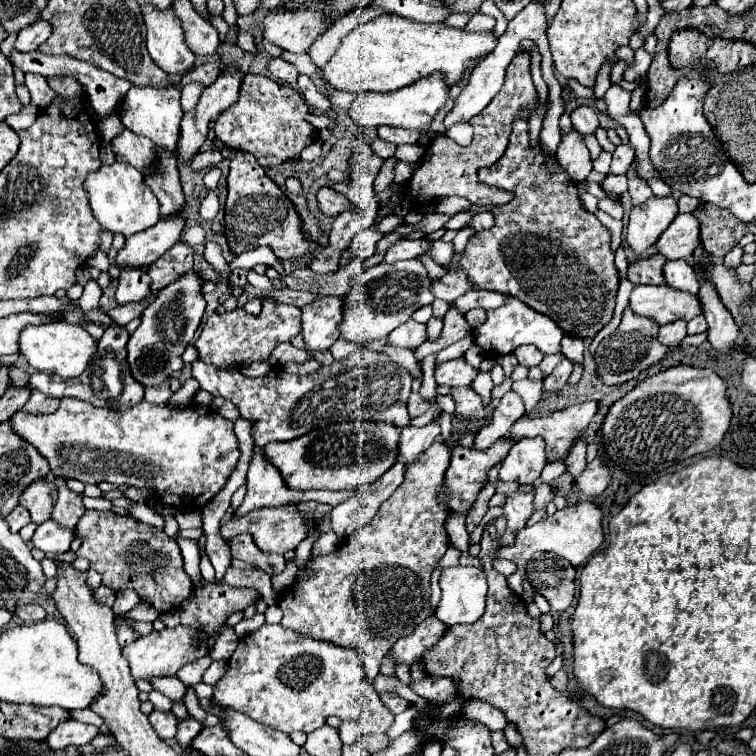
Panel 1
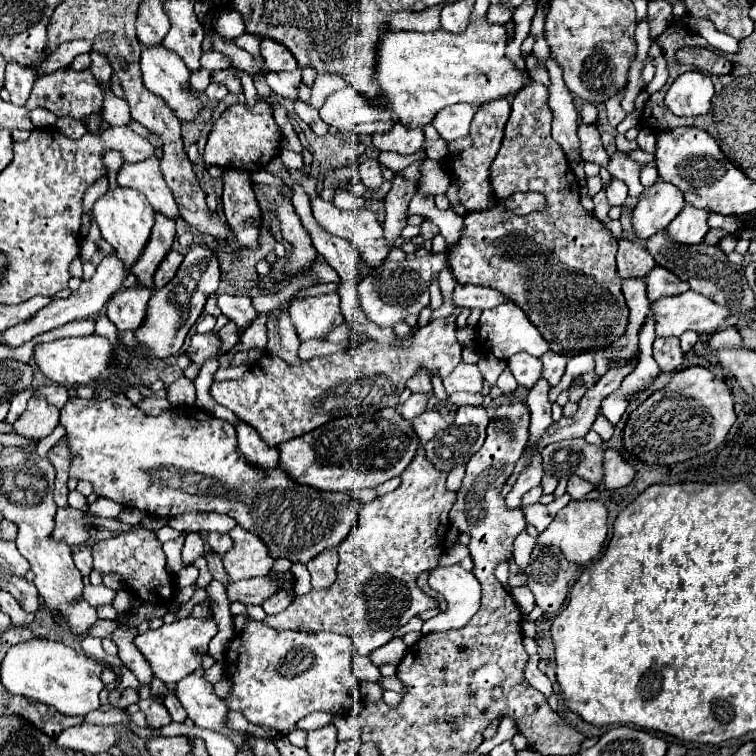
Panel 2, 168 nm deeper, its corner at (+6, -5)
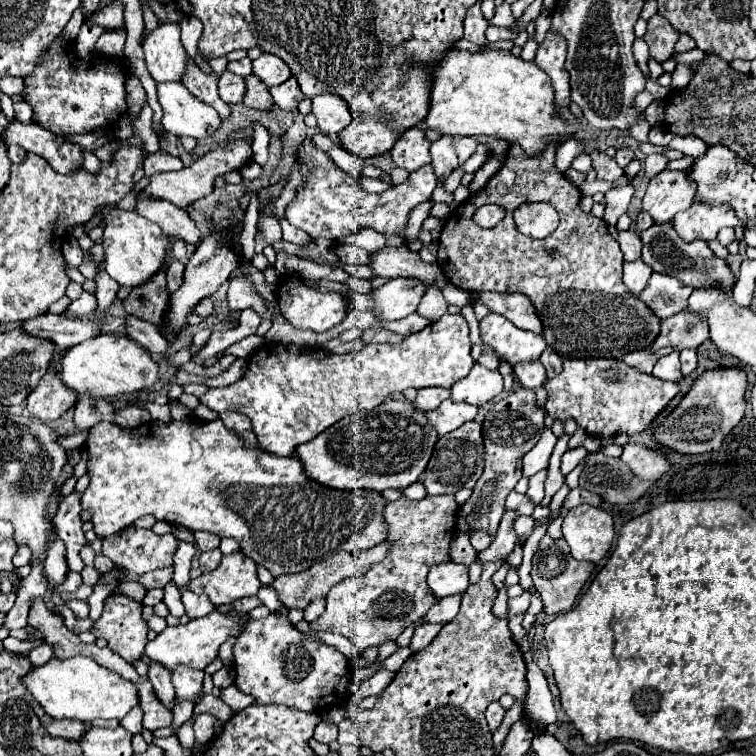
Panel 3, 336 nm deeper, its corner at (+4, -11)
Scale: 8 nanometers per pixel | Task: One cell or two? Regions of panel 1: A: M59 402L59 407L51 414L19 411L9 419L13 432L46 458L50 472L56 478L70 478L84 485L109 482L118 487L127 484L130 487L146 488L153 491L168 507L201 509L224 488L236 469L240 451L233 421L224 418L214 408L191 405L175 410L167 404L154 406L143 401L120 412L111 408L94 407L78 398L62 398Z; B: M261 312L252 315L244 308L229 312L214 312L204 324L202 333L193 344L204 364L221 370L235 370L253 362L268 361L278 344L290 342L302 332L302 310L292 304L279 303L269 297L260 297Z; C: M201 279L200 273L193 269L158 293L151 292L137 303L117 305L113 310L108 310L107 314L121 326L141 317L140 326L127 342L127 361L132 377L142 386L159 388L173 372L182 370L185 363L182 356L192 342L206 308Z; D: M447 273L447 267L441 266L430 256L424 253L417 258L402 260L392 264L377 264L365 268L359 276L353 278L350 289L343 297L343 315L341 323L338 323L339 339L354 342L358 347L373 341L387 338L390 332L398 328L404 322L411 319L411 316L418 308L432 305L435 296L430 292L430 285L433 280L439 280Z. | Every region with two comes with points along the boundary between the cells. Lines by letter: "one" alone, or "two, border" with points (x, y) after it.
A: one
B: one
C: two, border (157, 293), (141, 312), (141, 317)
D: two, border (416, 258), (420, 261), (432, 281)

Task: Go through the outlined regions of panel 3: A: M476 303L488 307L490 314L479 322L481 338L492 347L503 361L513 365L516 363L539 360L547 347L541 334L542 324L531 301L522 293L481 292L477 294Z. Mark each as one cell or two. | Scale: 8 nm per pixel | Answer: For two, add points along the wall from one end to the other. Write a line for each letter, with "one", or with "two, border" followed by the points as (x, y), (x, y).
A: two, border (490, 313), (501, 314), (520, 328), (540, 334)

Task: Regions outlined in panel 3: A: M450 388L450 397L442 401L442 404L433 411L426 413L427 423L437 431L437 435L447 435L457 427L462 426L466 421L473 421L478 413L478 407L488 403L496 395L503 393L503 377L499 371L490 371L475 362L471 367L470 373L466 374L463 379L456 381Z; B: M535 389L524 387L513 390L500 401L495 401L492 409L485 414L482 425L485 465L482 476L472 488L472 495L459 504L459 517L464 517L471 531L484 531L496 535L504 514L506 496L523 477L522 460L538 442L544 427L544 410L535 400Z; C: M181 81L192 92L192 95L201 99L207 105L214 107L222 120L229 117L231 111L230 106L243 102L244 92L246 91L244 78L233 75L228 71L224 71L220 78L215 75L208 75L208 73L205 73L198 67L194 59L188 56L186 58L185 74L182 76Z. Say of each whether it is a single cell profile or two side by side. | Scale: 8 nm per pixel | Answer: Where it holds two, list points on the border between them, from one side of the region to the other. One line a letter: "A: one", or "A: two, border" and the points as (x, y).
A: two, border (449, 398), (455, 401), (474, 404), (477, 407)
B: one
C: two, border (219, 78), (216, 83), (218, 95), (229, 106)

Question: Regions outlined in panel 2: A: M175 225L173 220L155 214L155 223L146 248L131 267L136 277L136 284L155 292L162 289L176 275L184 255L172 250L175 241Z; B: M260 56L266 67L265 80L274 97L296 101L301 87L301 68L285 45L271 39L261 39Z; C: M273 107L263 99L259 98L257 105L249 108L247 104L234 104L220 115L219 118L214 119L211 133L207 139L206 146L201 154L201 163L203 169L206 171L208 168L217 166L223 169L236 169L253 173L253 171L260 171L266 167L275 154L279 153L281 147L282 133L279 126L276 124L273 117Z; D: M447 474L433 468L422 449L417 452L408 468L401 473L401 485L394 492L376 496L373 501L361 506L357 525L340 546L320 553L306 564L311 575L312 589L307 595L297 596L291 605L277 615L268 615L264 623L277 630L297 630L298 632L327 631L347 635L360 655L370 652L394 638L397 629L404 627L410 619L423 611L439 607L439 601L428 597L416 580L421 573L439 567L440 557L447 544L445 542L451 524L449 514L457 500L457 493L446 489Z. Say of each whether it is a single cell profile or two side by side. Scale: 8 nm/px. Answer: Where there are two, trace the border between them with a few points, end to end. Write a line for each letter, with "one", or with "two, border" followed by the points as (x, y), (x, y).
A: two, border (171, 250), (163, 257), (154, 271), (152, 279), (155, 289)
B: two, border (298, 68), (288, 71), (266, 72)
C: one
D: two, border (337, 547), (338, 561), (333, 582), (328, 588), (312, 588)

